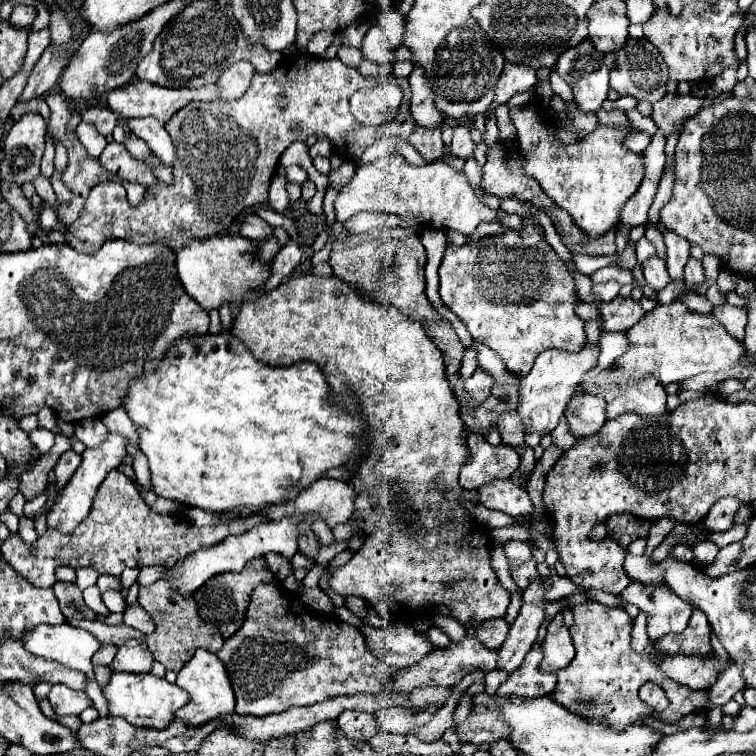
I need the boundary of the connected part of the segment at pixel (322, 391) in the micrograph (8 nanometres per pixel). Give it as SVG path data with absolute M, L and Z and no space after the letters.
M225 331L225 333L217 333L217 335L211 335L211 333L195 335L195 339L191 339L191 335L183 335L181 341L175 343L163 357L159 357L155 361L147 361L143 375L129 381L127 395L123 397L123 409L127 411L129 419L137 427L139 449L149 459L153 491L159 497L173 499L173 501L179 501L179 503L187 503L189 507L199 507L199 509L205 509L205 511L221 513L221 511L231 511L231 509L241 507L241 505L259 507L259 505L281 503L285 499L293 499L301 489L305 489L313 481L317 481L327 469L339 467L339 465L355 465L355 463L361 461L363 453L367 451L367 437L365 437L367 423L363 421L357 403L355 401L349 401L347 405L329 403L327 395L329 395L329 385L327 385L325 373L319 371L319 365L309 363L309 361L301 361L301 363L295 363L291 367L263 365L261 361L257 361L251 355L251 351L237 337L233 337L231 333Z

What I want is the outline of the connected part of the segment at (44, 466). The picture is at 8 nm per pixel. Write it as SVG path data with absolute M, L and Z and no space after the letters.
M57 435L55 437L55 445L35 461L35 465L23 473L21 477L21 493L25 497L25 501L31 501L35 499L37 495L41 495L45 489L47 489L47 473L55 467L59 455L63 451L69 449L69 439L63 437L63 435Z

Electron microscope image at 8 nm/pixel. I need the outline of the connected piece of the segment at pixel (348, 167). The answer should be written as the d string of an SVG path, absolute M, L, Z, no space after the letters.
M344 162L337 170L331 171L327 188L340 188L350 182L355 174L355 163Z

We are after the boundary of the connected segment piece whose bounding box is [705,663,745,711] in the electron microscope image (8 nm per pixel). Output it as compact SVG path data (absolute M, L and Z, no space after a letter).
M731 663L729 669L725 673L719 675L719 679L715 681L715 685L711 685L707 689L707 695L709 695L709 703L705 707L705 711L709 709L715 709L715 707L723 707L729 699L733 699L733 695L737 691L745 689L743 685L743 677L741 677L741 669L739 665Z

